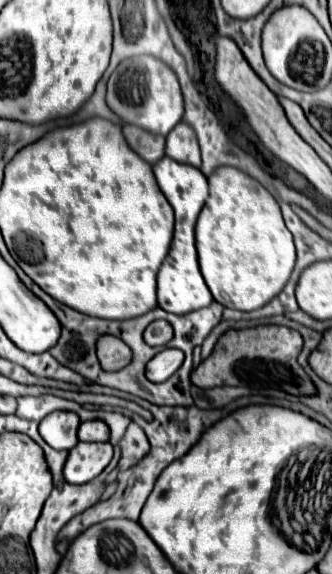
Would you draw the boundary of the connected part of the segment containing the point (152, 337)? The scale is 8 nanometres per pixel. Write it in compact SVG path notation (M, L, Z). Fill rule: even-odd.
M158 320L144 330L144 340L150 346L166 346L166 342L170 342L170 338L172 338L172 328L164 320ZM160 324L168 326L168 328L160 328Z

